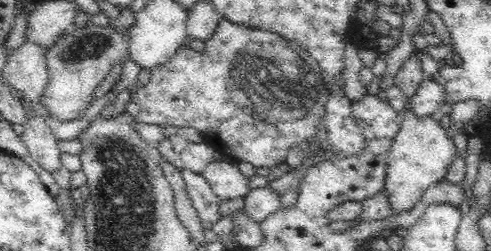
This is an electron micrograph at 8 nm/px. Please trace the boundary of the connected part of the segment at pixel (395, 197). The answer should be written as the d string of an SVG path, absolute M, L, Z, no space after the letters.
M416 56L402 68L394 84L406 96L406 103L402 110L402 122L398 132L392 140L388 151L388 172L386 172L385 188L390 195L394 210L411 209L420 200L420 197L429 189L429 186L444 180L452 159L456 154L456 144L444 124L432 115L418 116L414 113L414 96L418 92L423 73Z

